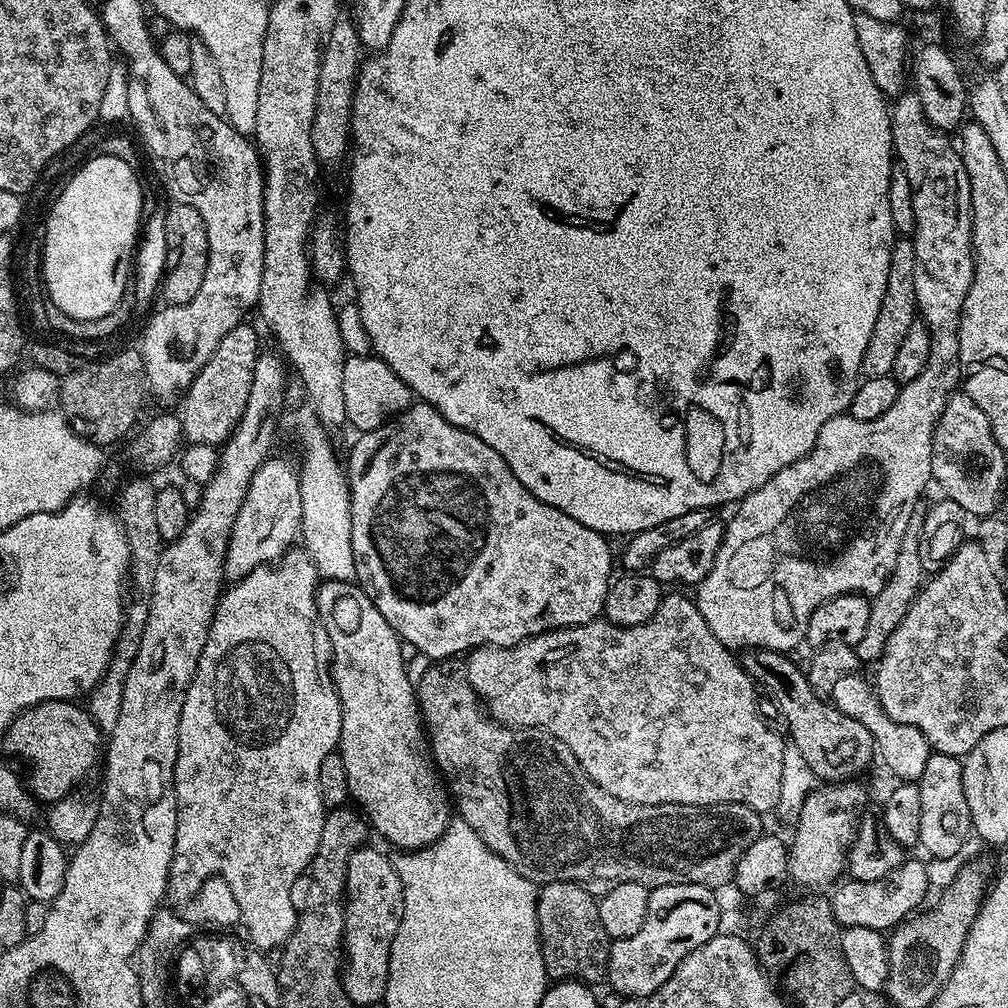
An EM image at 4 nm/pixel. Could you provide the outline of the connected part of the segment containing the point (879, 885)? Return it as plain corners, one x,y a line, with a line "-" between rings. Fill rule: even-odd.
910,858
874,882
862,882
848,878
837,883
834,888
836,893
831,893
830,903
834,918
844,928
866,926
884,932
895,928
897,924
917,911
930,889
931,884
925,863
922,860

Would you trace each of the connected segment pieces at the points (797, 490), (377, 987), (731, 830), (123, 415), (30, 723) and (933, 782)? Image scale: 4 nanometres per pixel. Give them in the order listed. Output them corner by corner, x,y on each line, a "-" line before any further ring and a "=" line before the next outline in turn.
905,90
901,92
899,96
895,97
894,103
890,108
890,115
892,118
892,150
895,159
898,161
899,167
904,169
906,178
910,178
910,190
912,191
912,201
914,202
916,231
913,232
910,237
912,245
914,246
914,258
916,259
916,265
914,265
914,294
916,295
916,310
919,319
924,321
924,324
928,327
928,333
930,334
930,356
926,358
926,364
922,366
922,372
918,374
918,378
914,378
911,380
911,382
901,387
898,398
894,398
894,404
890,406
890,410
886,410
886,414
878,414
878,418
874,418
873,420
859,420
858,418
854,418
853,416
849,416
847,414
842,416
831,416
831,418
829,418
829,420
826,422
826,426
822,426
822,430
818,430
818,438
816,439
815,446
812,447
812,449
807,454
805,454
801,460
794,462
790,466
786,466
782,470
778,470
778,474
774,474
774,478
770,478
770,482
766,482
762,486
758,486
758,490
754,490
749,494
749,496
745,496
743,500
739,501
739,503
735,505
734,511
736,511
736,513
734,513
733,516
729,518
729,520
726,520
726,523
724,524
724,537
718,546
718,554
714,558
712,569
708,574
706,574
706,578
702,578
702,582
695,585
694,588
694,592
696,592
694,593
694,599
696,601
696,605
698,606
698,610
702,614
702,618
706,620
706,626
710,626
710,630
714,634
714,638
718,638
718,642
722,642
727,648
731,648
733,650
751,650
753,648
765,648
771,652
782,652
785,654
791,653
793,651
791,648
796,648
799,646
799,644
803,645
805,643
804,631
810,622
810,614
814,614
814,610
818,610
818,606
822,606
822,602
833,600
833,598
836,596
846,596
849,594
859,594
865,598
871,598
878,595
878,593
882,590
882,586
887,582
887,580
890,578
890,574
894,570
894,562
898,559
898,546
902,546
902,534
906,534
906,526
910,526
910,518
918,510
918,504
916,504
916,502
919,500
920,495
923,494
924,487
926,487
927,484
930,484
930,481
932,480
930,454
932,453
932,439
934,438
936,423
942,414
942,410
946,406
946,402
948,401
949,396
951,396
953,392
957,391
957,389
959,389
962,384
962,373
960,370
960,315
962,314
962,306
966,302
966,294
970,290
970,282
974,278
974,270
976,269
976,260
972,256
972,207
970,206
970,178
966,178
966,166
962,166
962,158
960,157
957,145
953,143
953,141
951,144
951,142
948,141
951,139
949,139
945,133
939,132
938,129
935,128
935,126
933,126
933,124
931,124
931,122
926,118
926,110
922,110
922,102
918,102
915,91
=
372,847
359,848
350,858
344,901
342,979
350,1002
358,1006
379,1005
383,1001
390,974
394,934
398,934
404,909
404,891
395,863
=
432,662
427,666
428,669
421,674
420,680
418,676
418,687
415,689
416,699
420,702
420,714
424,721
424,726
426,729
426,735
428,737
428,743
432,749
432,759
436,761
437,769
446,781
446,787
450,793
451,799
454,801
454,808
458,811
459,819
465,820
471,828
478,834
478,838
482,838
482,842
486,842
486,846
490,849
491,852
496,852
505,862
510,865
514,870
518,870
518,874
522,874
527,878
527,880
532,881
533,884
537,886
543,886
549,884
550,882
574,882
575,884
583,884
585,886
593,886
592,884
604,884
604,885
614,885
621,884
622,882
638,882
642,886
646,886
649,890
654,888
661,888
667,884
697,884
698,886
706,886
707,888
713,890
720,890
720,887
723,884
731,885
733,883
734,877
736,875
736,867
738,862
742,858
742,854
746,854
746,850
750,850
750,846
754,846
754,842
757,838
762,835
765,835
766,828
764,828
765,817
761,813
755,812
750,806
745,804
711,804
710,806
682,806
681,804
635,804
634,802
626,802
625,800
619,800
614,798
614,794
610,794
606,790
602,790
597,786
590,777
587,776
585,772
574,770
573,765
570,763
572,760
572,755
570,754
570,746
566,746
566,742
562,742
558,738
554,738
552,732
546,732
542,728
505,728
503,724
500,724
497,720
492,719
491,716
487,715
485,709
482,707
479,700
476,699
476,692
470,686
467,675
463,671
460,672
455,668
455,663
452,662
=
139,351
116,352
105,360
85,363
69,376
63,377
60,381
58,408
75,425
81,436
94,444
109,446
115,440
123,441
137,427
136,415
140,412
144,396
144,363
=
70,700
42,702
20,712
14,722
10,722
2,744
10,755
32,767
28,780
26,776
26,787
37,801
45,800
48,806
77,791
79,784
76,783
102,760
100,728
90,718
87,707
=
932,752
918,781
922,794
922,818
918,825
919,847
924,847
929,857
938,859
960,856
965,851
974,829
966,790
962,786
961,761
955,756

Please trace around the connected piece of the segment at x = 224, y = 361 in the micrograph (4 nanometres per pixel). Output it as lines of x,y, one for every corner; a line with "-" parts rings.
250,324
234,326
234,330
218,342
218,350
210,354
210,362
198,370
184,395
179,397
178,415
188,444
223,446
238,426
242,410
246,410
246,398
250,398
250,382
254,382
254,366
261,351
260,340

